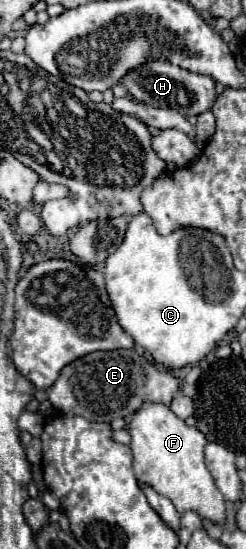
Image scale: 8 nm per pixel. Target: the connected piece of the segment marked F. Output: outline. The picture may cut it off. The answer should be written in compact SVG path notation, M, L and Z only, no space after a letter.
M148 403L138 409L128 427L132 435L130 449L134 453L134 473L138 483L150 485L154 491L168 497L178 513L196 511L202 519L224 525L224 495L216 487L212 473L204 463L206 437L196 427L188 427L162 403Z

